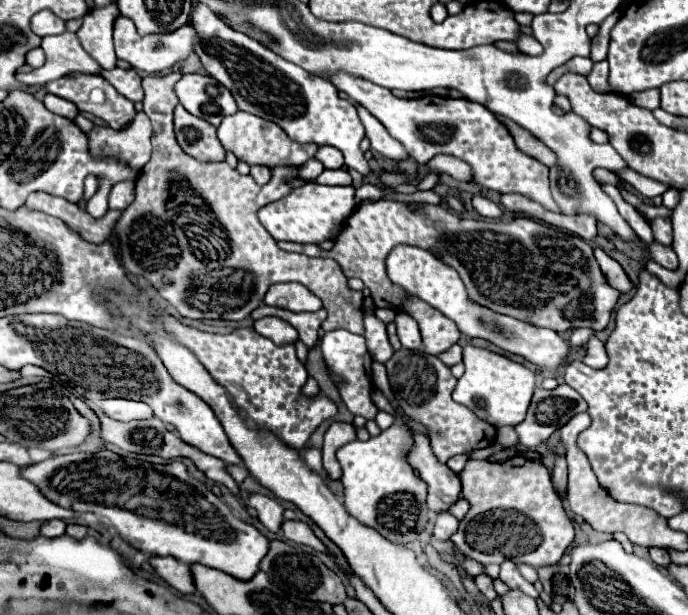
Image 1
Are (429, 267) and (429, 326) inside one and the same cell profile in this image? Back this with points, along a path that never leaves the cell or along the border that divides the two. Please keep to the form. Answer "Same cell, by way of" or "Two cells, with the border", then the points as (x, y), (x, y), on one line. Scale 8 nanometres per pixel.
Two cells, with the border (410, 295), (425, 301), (434, 309), (440, 311), (440, 313), (443, 313), (448, 319), (451, 319), (458, 326), (462, 335)

